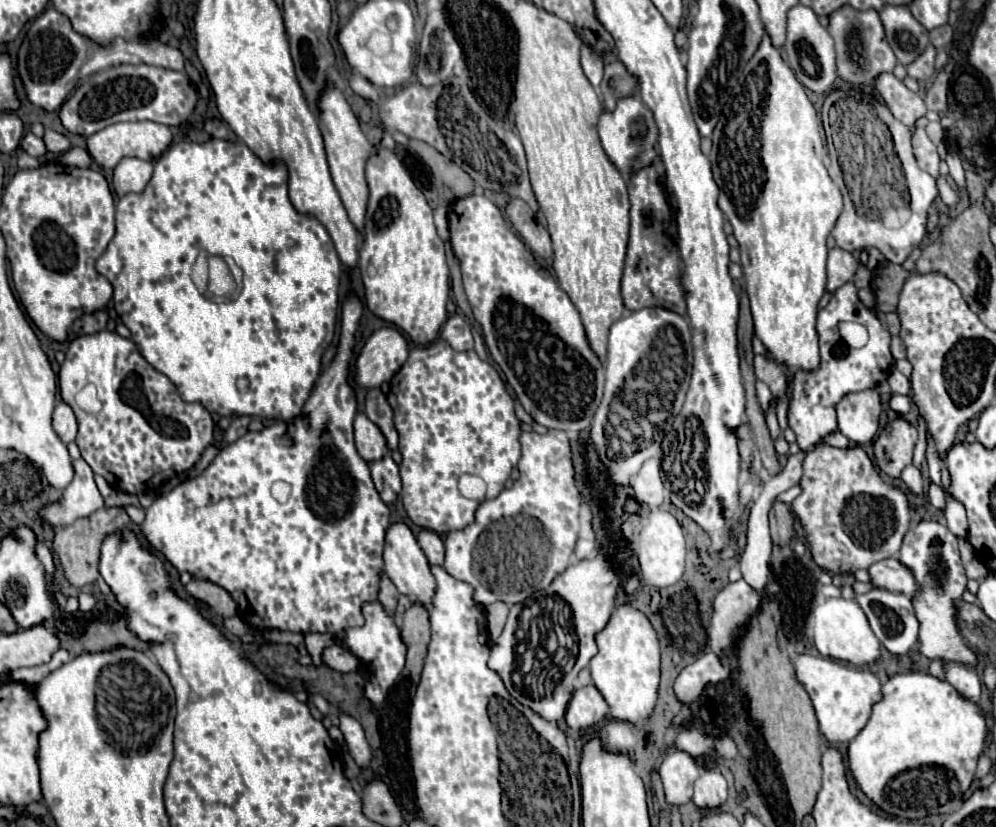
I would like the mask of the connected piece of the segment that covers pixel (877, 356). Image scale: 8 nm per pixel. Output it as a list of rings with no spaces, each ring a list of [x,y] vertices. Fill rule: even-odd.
[[[848,281],[840,289],[836,289],[830,303],[818,311],[816,329],[820,335],[820,369],[812,373],[806,371],[794,373],[794,397],[788,409],[788,425],[796,433],[796,443],[804,453],[824,445],[826,437],[838,431],[834,407],[844,395],[876,387],[880,381],[888,377],[890,369],[894,367],[894,359],[890,353],[890,333],[884,327],[884,323],[878,319],[876,311],[860,301],[858,287],[854,285],[854,281]],[[838,321],[862,323],[870,331],[870,339],[866,347],[862,349],[846,347],[836,331]]]

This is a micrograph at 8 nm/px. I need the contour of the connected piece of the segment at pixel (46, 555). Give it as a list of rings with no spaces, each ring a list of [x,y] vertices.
[[[36,543],[34,551],[36,551],[36,557],[40,559],[40,563],[44,565],[46,573],[48,573],[48,575],[52,575],[52,573],[54,573],[54,563],[52,563],[52,551],[50,551],[50,549],[46,547],[46,545],[42,545],[42,543]]]

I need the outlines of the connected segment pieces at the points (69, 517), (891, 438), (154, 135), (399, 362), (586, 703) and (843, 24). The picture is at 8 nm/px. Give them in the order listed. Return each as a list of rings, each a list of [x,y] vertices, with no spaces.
[[[78,459],[72,463],[72,467],[74,467],[74,479],[64,489],[62,497],[54,503],[44,505],[38,511],[42,523],[54,529],[62,529],[74,523],[76,519],[88,517],[104,507],[104,499],[94,483],[92,469],[86,465],[86,461]]]
[[[906,417],[888,423],[874,441],[874,459],[886,475],[900,477],[902,469],[912,463],[912,453],[918,441],[918,429]]]
[[[134,121],[134,123],[114,123],[106,129],[88,137],[88,153],[102,169],[114,169],[124,157],[138,157],[144,161],[156,161],[172,143],[172,131],[166,125],[154,121]]]
[[[382,327],[368,337],[356,357],[356,383],[376,389],[404,365],[408,357],[406,339],[392,327]]]
[[[586,685],[574,691],[568,709],[566,709],[566,723],[570,729],[590,729],[596,723],[604,721],[608,715],[608,703],[604,701],[602,693],[594,685]]]
[[[842,5],[840,9],[832,11],[828,15],[828,33],[834,37],[836,47],[836,73],[840,79],[852,83],[852,85],[874,85],[874,79],[882,73],[890,73],[896,67],[896,55],[890,49],[882,21],[878,17],[878,11],[858,11],[850,5]]]

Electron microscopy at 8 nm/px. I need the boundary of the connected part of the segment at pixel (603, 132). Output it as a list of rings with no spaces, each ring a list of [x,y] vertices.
[[[626,97],[618,101],[618,107],[614,113],[604,111],[600,115],[598,133],[604,145],[606,155],[610,161],[624,173],[630,175],[634,169],[640,169],[644,165],[650,165],[656,159],[656,141],[658,141],[658,127],[654,123],[652,111],[646,109],[646,105],[640,99]]]

